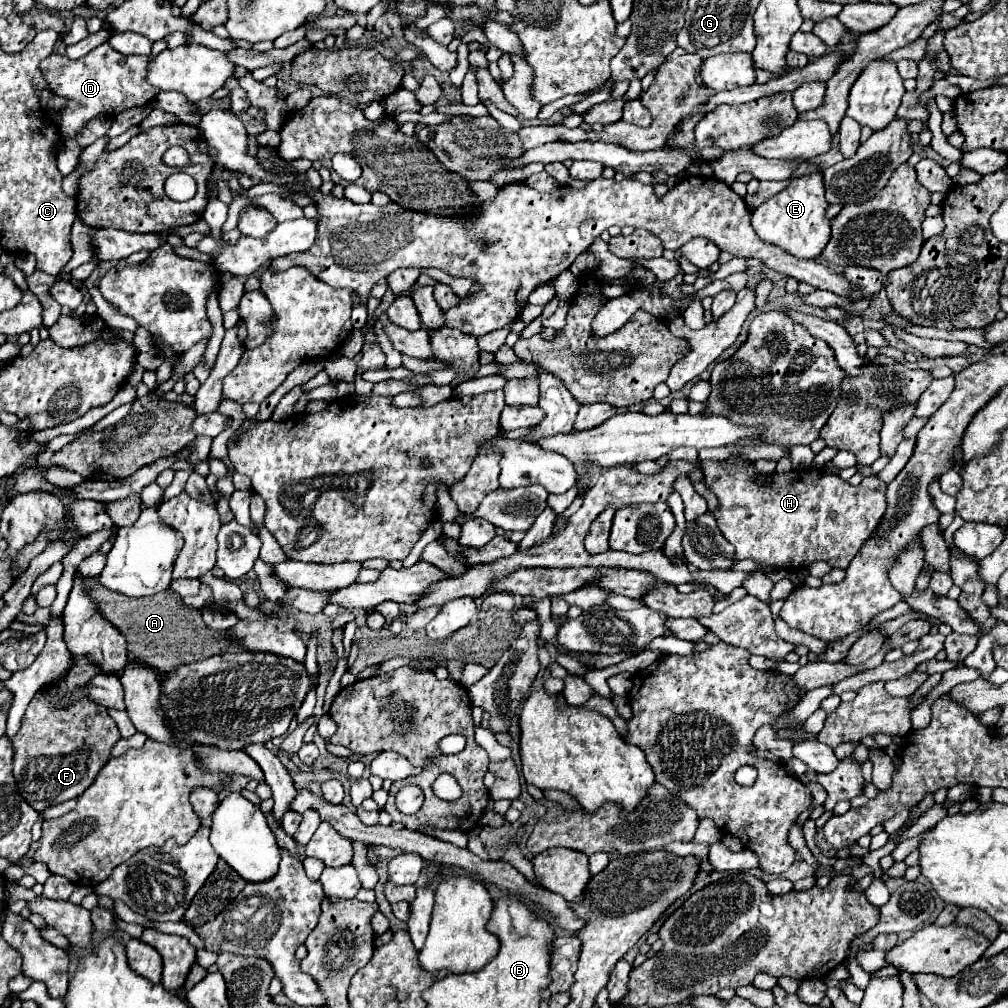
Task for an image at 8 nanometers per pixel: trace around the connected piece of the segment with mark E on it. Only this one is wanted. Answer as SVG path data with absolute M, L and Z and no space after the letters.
M822 173L796 177L790 179L788 187L782 189L776 197L764 201L758 209L752 211L752 227L762 241L778 245L794 257L814 259L822 253L830 239L830 221L824 219L826 207L828 203L824 199Z

